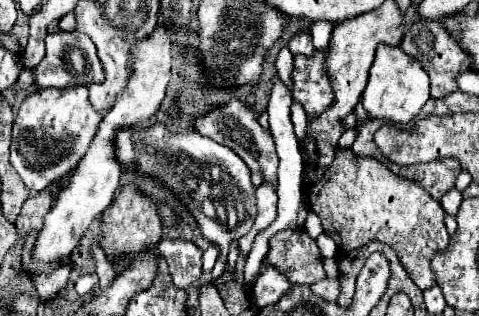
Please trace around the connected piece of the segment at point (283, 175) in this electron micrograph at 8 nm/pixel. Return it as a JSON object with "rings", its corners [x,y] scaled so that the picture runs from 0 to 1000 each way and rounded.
{"rings":[[[574,247],[574,272],[570,272],[570,291],[566,291],[566,310],[562,310],[562,342],[557,342],[557,354],[562,354],[562,399],[566,399],[562,411],[566,411],[566,430],[570,430],[570,443],[574,443],[574,468],[578,468],[578,494],[582,494],[582,538],[578,538],[578,570],[582,570],[582,576],[578,576],[578,620],[582,620],[582,639],[578,639],[578,690],[574,690],[574,696],[549,728],[549,734],[541,734],[541,741],[532,747],[528,785],[524,785],[524,797],[520,797],[520,810],[516,810],[516,835],[511,835],[511,886],[516,886],[516,892],[532,880],[537,854],[541,854],[541,842],[545,842],[545,823],[549,823],[549,810],[557,804],[557,797],[553,797],[553,766],[557,766],[570,741],[578,741],[578,734],[587,734],[587,728],[595,728],[595,722],[603,722],[603,715],[612,715],[616,728],[628,728],[633,709],[637,709],[641,671],[645,671],[645,658],[641,658],[641,646],[637,646],[633,601],[628,601],[633,513],[628,513],[624,449],[620,449],[620,430],[616,430],[616,411],[612,411],[612,386],[608,386],[603,335],[608,335],[608,291],[591,272],[591,259],[587,259],[582,247]]]}

